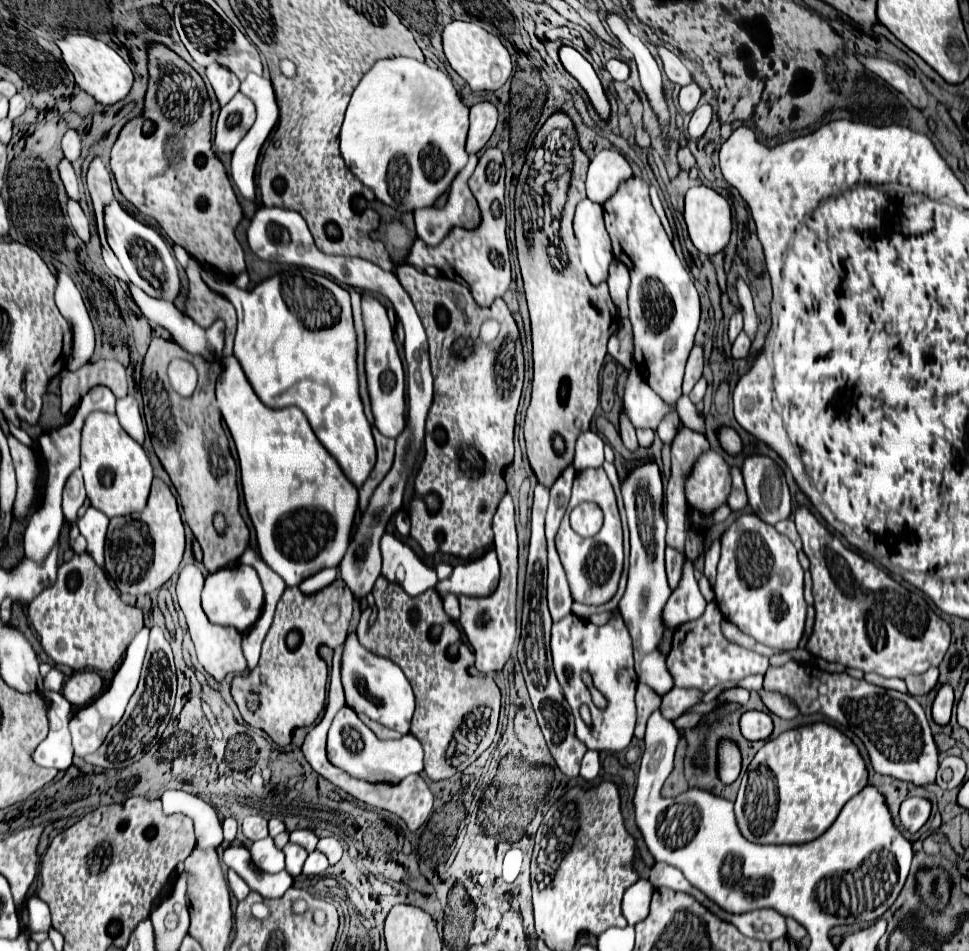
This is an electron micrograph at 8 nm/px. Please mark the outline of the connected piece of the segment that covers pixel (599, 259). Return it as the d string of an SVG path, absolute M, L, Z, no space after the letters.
M581 200L573 218L573 232L579 244L581 264L593 284L607 280L607 268L613 260L609 234L603 226L601 206L591 200Z

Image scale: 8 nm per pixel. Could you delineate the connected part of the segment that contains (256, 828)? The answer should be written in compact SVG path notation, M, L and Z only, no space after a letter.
M247 816L241 824L241 830L249 840L261 840L267 836L267 820L263 816Z

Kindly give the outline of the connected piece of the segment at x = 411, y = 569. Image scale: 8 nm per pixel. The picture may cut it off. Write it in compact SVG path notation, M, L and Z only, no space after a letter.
M385 534L381 540L383 576L389 582L403 582L409 596L419 596L437 584L435 568L429 568L407 544L399 538Z

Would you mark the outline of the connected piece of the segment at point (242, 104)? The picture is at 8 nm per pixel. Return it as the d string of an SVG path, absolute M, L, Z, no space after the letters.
M240 91L221 108L215 126L215 152L233 152L255 122L255 104Z

